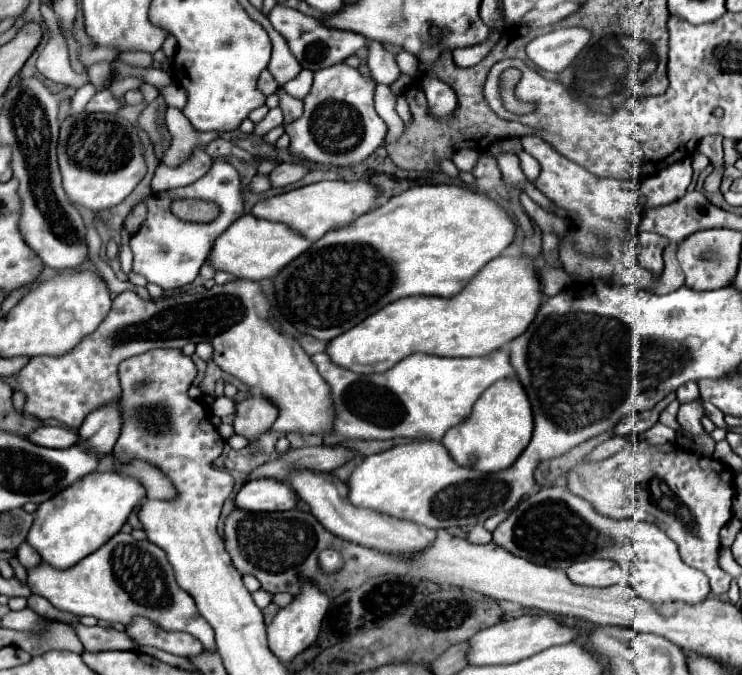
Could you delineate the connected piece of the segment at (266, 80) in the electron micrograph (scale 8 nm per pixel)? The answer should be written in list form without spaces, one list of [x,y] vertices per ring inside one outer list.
[[[264,69],[262,75],[260,75],[260,91],[266,93],[266,95],[270,95],[270,93],[274,93],[276,89],[278,89],[278,83],[276,83],[274,75],[272,75],[268,69]]]

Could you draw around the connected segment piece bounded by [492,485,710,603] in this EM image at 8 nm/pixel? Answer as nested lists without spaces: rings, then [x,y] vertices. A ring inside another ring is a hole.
[[[566,485],[540,489],[536,495],[522,499],[492,535],[496,545],[506,547],[514,555],[556,569],[568,569],[568,565],[588,557],[632,559],[630,585],[642,599],[652,603],[668,603],[676,599],[700,603],[710,593],[708,577],[680,559],[676,543],[672,543],[658,525],[632,519],[618,521],[600,515],[588,501],[572,495]]]

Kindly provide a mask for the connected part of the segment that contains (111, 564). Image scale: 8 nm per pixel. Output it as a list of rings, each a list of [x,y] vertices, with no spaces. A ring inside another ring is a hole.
[[[126,533],[114,535],[108,543],[104,543],[104,547],[84,557],[72,569],[60,571],[42,563],[36,571],[28,571],[28,587],[32,593],[46,597],[56,609],[72,615],[92,615],[100,621],[122,623],[124,627],[134,617],[148,617],[162,631],[190,633],[202,641],[204,649],[216,649],[212,627],[198,613],[194,599],[176,583],[176,575],[166,553],[154,543],[136,541]]]

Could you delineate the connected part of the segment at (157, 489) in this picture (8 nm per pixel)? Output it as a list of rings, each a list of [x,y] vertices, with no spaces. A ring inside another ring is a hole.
[[[132,461],[128,465],[116,467],[116,471],[122,471],[124,475],[138,479],[146,487],[148,497],[152,497],[152,499],[172,499],[172,497],[176,497],[176,491],[172,487],[172,483],[168,481],[168,477],[158,467],[154,467],[150,463]]]

